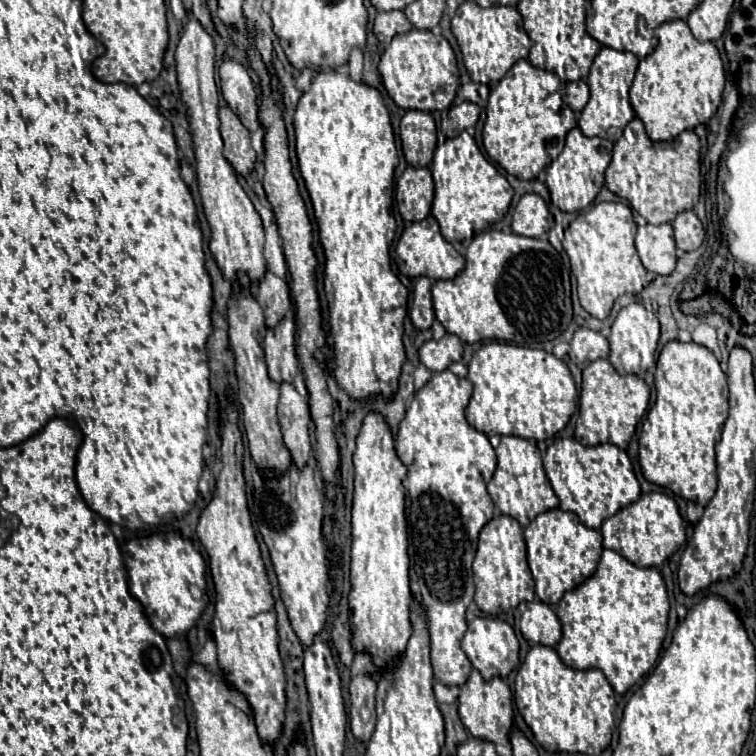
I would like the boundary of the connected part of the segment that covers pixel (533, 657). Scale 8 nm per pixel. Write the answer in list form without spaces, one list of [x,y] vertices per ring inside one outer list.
[[[536,645],[526,655],[514,685],[514,701],[534,733],[534,739],[548,753],[600,755],[610,745],[616,709],[616,695],[600,669],[576,671],[562,663],[556,649]]]

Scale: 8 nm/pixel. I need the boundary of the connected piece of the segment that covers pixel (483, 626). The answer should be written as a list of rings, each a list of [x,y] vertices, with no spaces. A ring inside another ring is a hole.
[[[476,617],[474,621],[468,623],[468,631],[462,639],[462,649],[468,655],[470,663],[474,669],[480,671],[480,675],[486,681],[492,681],[494,677],[506,679],[510,671],[514,671],[520,665],[520,655],[518,655],[518,639],[514,629],[500,619],[492,617]]]

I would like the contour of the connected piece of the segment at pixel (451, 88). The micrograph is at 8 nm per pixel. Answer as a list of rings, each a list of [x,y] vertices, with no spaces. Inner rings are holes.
[[[410,29],[404,35],[396,35],[386,47],[378,63],[378,71],[388,95],[402,109],[440,111],[448,109],[456,97],[458,67],[454,51],[442,35],[434,35],[432,31]]]

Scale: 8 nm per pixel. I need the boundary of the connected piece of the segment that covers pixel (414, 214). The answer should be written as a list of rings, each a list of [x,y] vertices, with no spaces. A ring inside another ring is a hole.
[[[408,167],[396,183],[396,203],[406,223],[426,219],[434,199],[434,181],[430,169]]]

